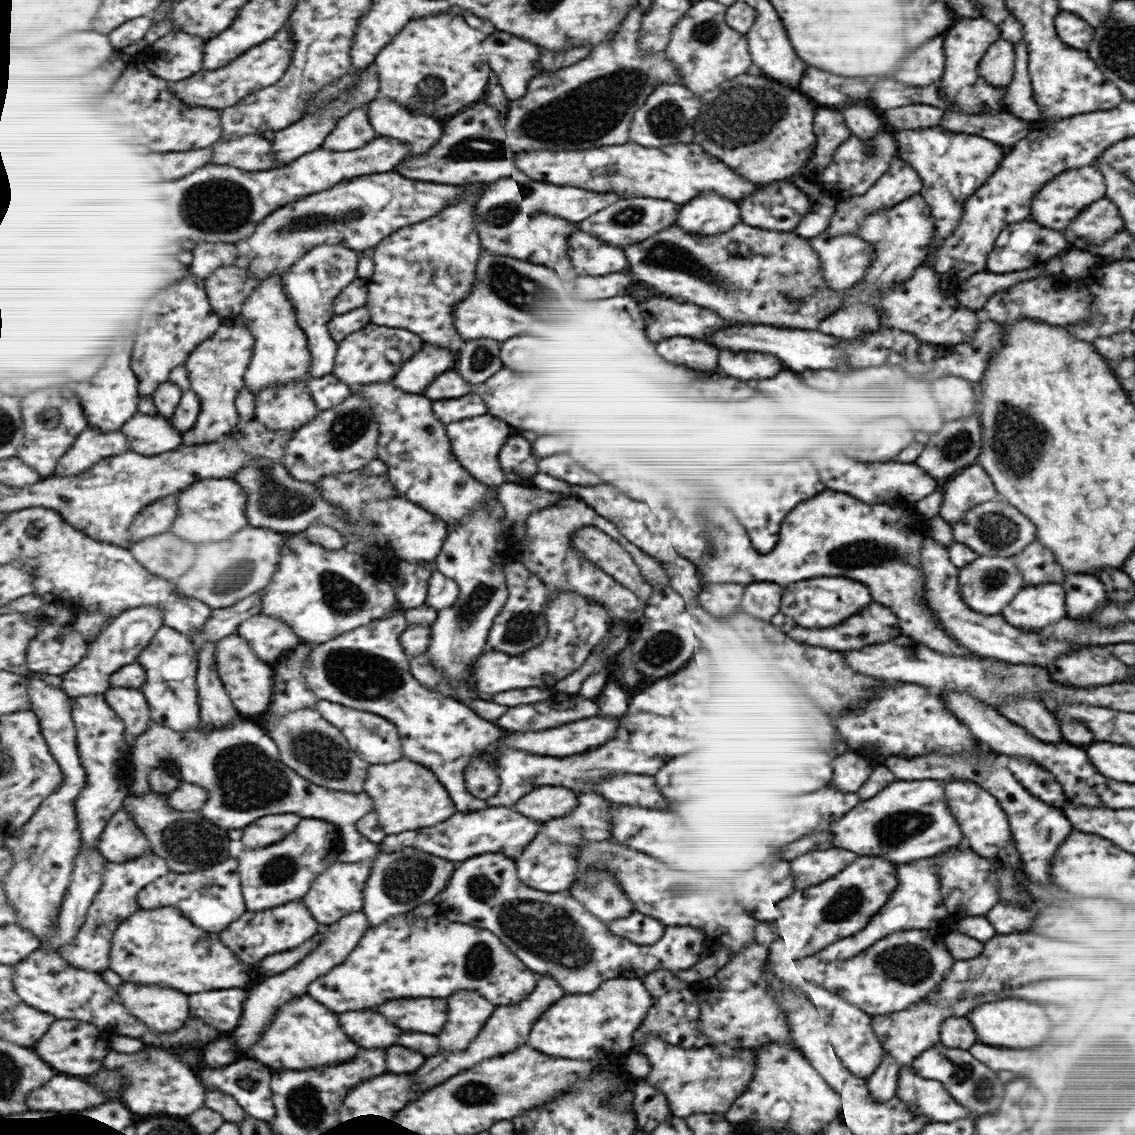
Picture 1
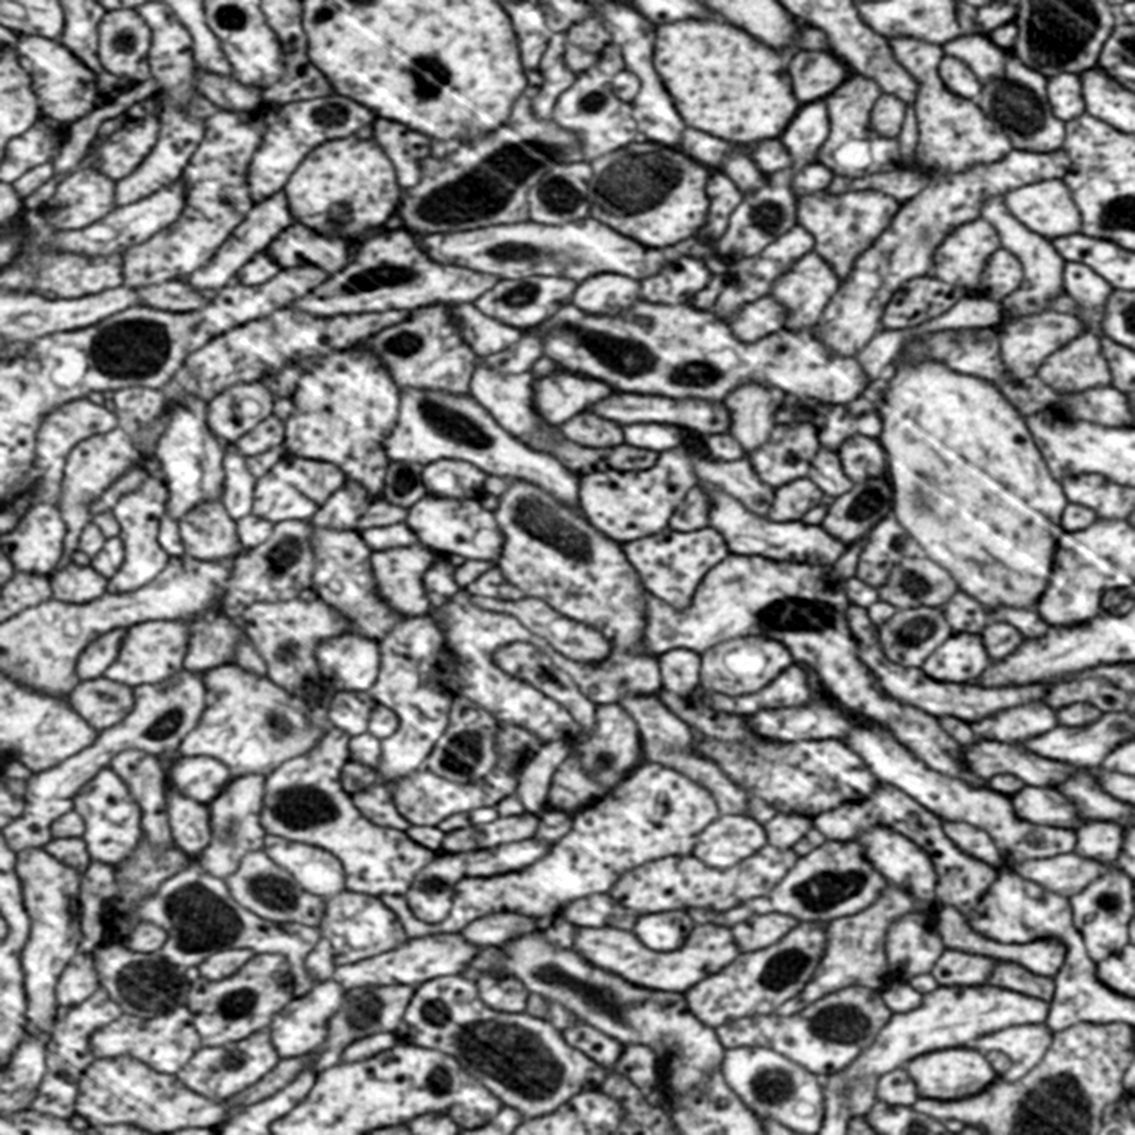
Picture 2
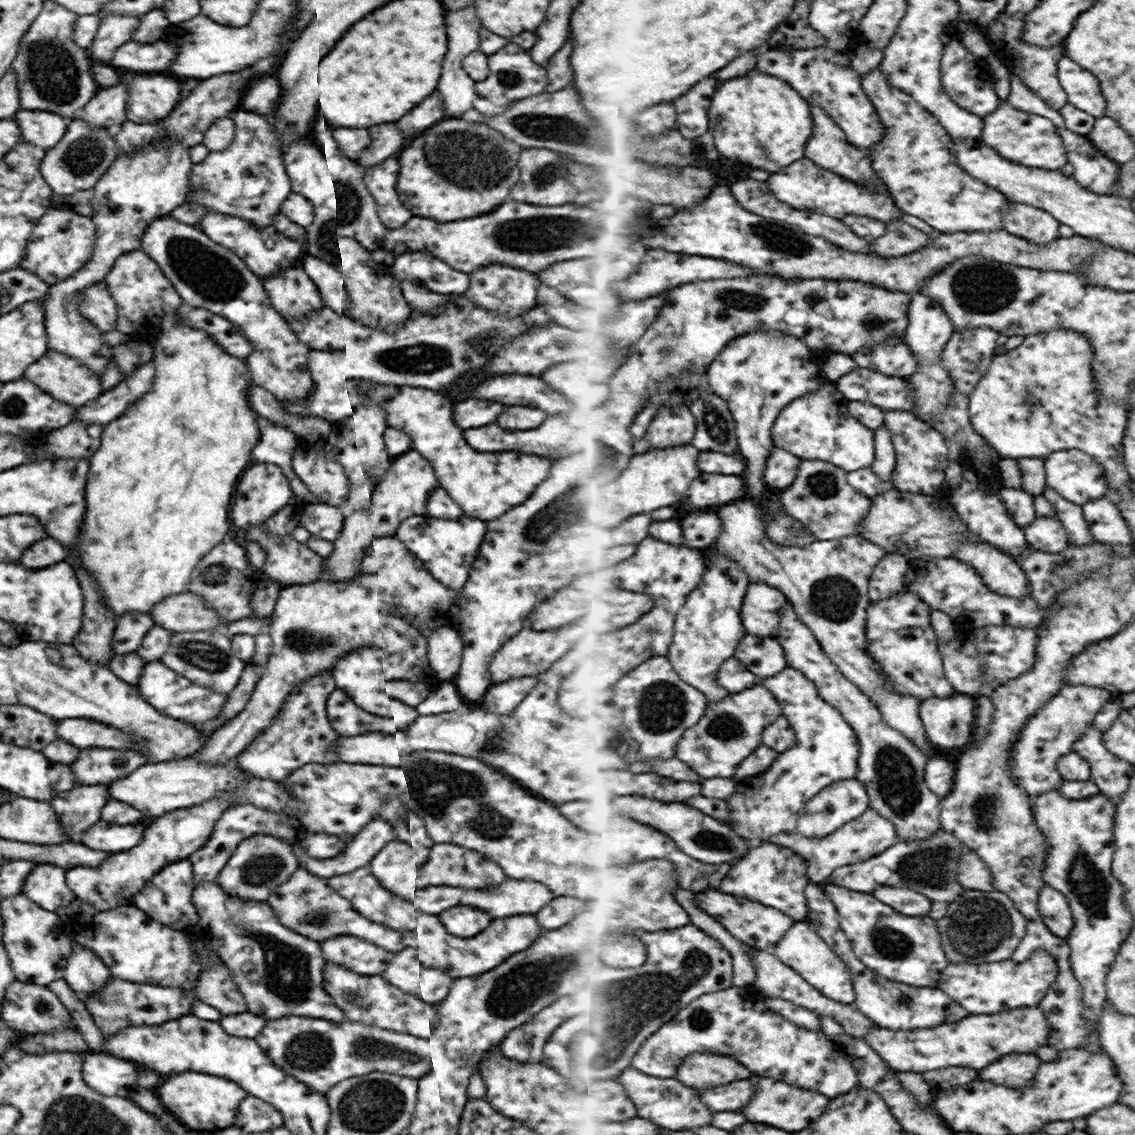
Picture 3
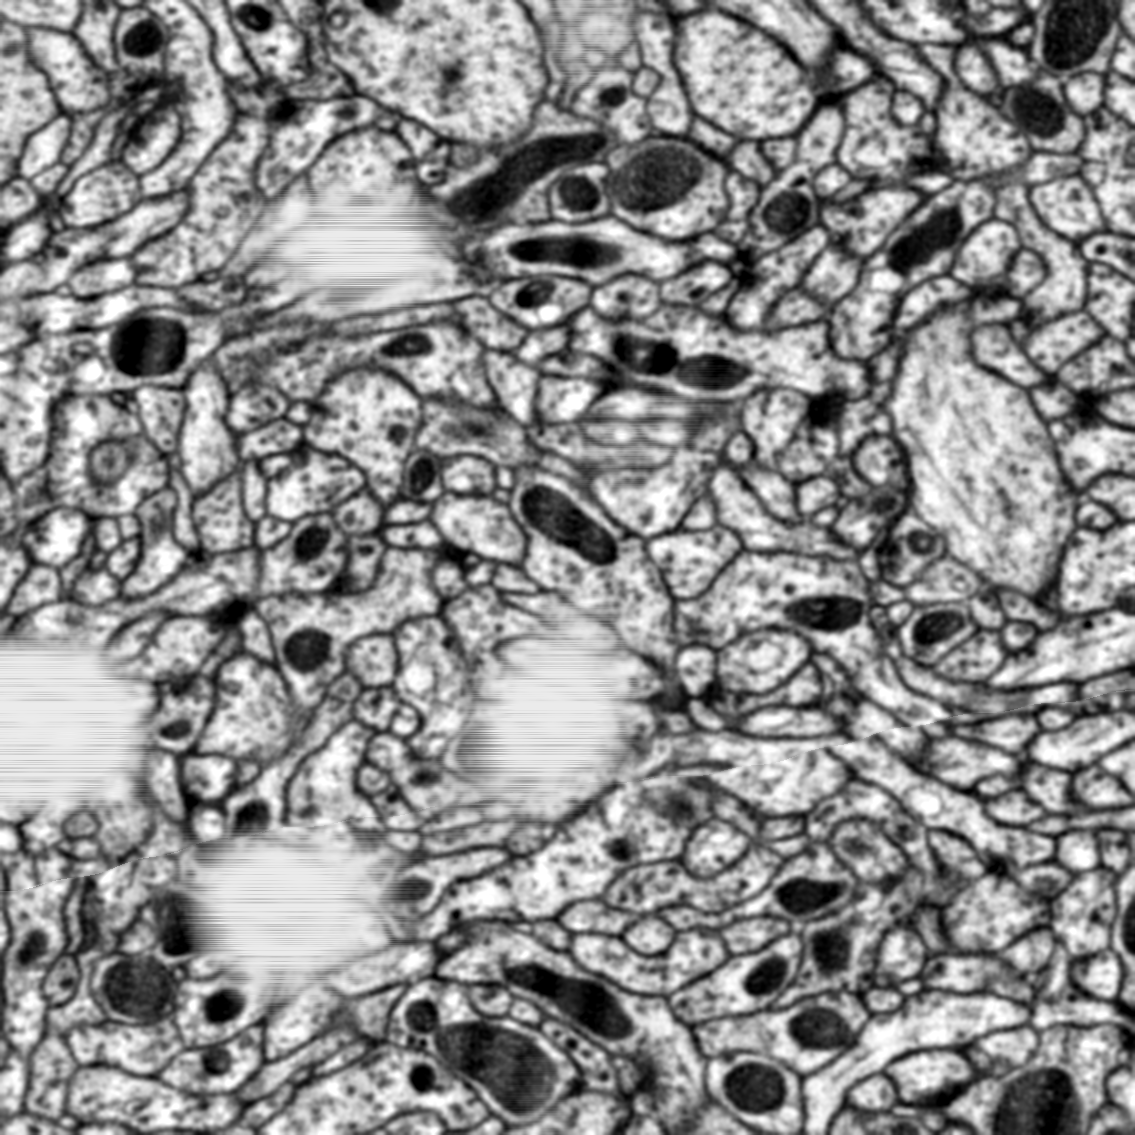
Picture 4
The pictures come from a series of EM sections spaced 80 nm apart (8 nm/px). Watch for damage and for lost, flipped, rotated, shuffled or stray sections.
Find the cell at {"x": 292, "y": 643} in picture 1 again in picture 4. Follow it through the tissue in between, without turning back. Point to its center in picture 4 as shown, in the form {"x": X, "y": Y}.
{"x": 209, "y": 777}

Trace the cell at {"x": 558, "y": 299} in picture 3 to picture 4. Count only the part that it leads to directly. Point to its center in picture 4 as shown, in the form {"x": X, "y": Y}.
{"x": 540, "y": 343}

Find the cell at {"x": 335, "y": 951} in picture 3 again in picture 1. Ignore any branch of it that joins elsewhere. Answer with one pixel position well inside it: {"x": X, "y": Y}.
{"x": 809, "y": 870}

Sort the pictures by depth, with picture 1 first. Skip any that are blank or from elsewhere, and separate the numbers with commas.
1, 2, 4, 3

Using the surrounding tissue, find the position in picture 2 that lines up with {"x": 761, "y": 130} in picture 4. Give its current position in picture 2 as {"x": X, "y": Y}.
{"x": 744, "y": 133}

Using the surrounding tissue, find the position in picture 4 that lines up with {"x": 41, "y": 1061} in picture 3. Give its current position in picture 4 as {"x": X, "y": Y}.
{"x": 1083, "y": 1030}

